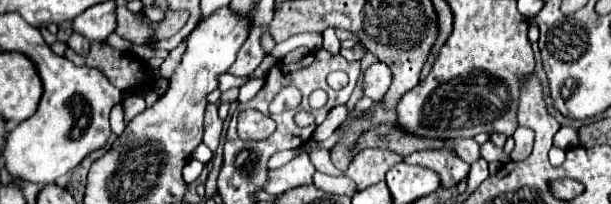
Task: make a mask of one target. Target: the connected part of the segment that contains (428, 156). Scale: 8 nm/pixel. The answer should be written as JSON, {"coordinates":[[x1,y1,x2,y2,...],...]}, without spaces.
{"coordinates":[[426,149,426,151,416,151,404,159,406,163,430,167,432,171,438,171,442,179,442,187,452,187,460,183,470,171,470,165,462,161,452,149]]}

